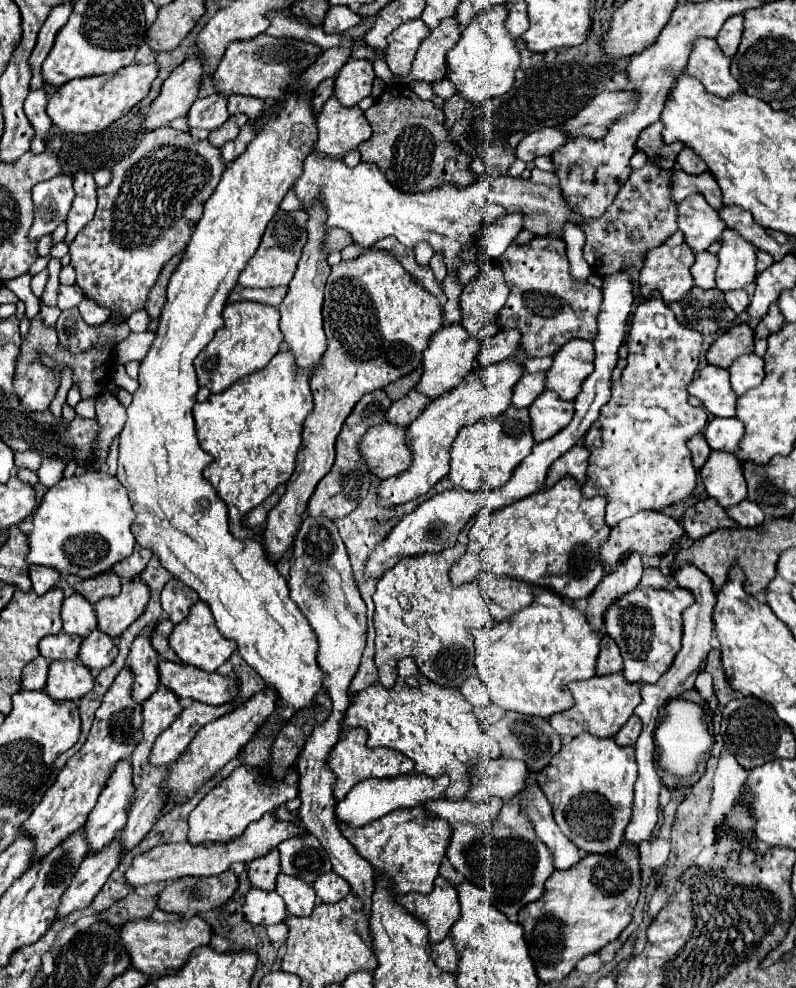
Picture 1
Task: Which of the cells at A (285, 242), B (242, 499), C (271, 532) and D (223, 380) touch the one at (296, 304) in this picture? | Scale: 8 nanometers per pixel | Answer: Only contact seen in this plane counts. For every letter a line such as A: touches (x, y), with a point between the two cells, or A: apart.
A: touches (302, 248)
B: touches (295, 362)
C: touches (322, 323)
D: touches (279, 327)

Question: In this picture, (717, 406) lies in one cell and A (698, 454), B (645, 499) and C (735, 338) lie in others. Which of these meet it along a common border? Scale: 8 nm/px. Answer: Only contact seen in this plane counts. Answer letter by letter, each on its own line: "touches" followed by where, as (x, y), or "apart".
A: apart
B: touches (689, 383)
C: touches (718, 366)

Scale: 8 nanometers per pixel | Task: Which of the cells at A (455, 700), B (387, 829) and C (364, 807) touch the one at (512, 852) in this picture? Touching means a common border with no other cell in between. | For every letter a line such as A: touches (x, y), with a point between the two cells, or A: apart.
A: touches (454, 800)
B: touches (443, 820)
C: touches (432, 799)

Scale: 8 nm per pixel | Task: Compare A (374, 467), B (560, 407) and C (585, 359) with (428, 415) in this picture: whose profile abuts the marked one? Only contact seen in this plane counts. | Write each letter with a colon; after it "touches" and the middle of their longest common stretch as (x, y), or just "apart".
A: touches (411, 459)
B: touches (536, 398)
C: touches (544, 380)

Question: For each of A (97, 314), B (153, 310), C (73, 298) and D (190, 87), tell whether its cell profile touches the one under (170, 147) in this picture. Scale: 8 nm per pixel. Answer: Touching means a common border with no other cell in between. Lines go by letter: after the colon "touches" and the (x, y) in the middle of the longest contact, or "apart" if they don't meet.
A: touches (99, 304)
B: touches (157, 278)
C: touches (80, 289)
D: touches (156, 128)

